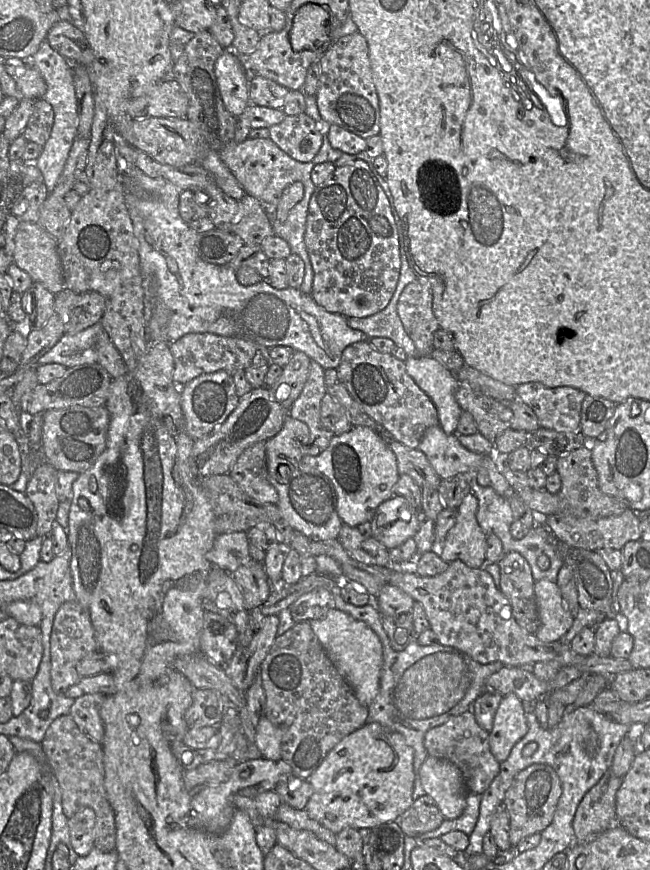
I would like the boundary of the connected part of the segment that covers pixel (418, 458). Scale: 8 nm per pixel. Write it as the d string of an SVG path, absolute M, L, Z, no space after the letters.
M388 440L395 453L400 474L409 475L420 488L438 489L441 477L434 470L425 454L418 448L409 448L397 440Z

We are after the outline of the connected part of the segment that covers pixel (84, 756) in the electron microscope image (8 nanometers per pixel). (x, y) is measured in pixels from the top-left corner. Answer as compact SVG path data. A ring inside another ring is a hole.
M63 715L51 723L41 742L41 747L46 757L47 767L59 784L65 816L69 819L82 808L92 808L95 812L94 847L103 852L115 850L115 813L104 786L102 745L84 734L70 715Z

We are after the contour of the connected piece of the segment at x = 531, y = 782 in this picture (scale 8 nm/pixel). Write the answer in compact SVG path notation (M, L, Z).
M531 764L514 777L503 800L503 806L509 815L512 848L525 837L541 833L551 823L561 794L559 776L549 765Z

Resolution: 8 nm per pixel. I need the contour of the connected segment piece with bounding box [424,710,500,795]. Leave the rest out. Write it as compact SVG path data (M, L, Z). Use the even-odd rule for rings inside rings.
M471 710L429 729L424 736L424 746L428 756L448 760L458 767L467 794L482 795L500 769L500 763L490 751L489 732L477 723Z

